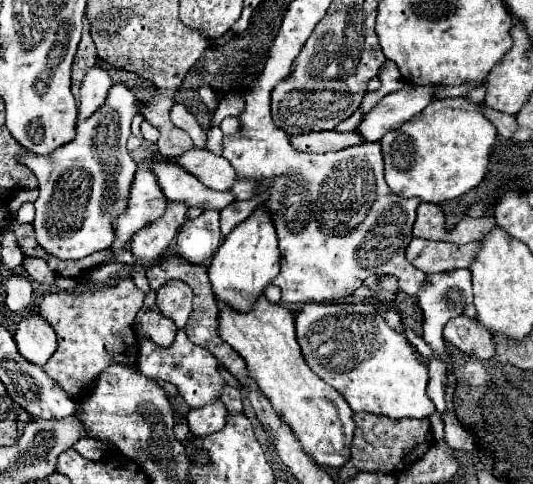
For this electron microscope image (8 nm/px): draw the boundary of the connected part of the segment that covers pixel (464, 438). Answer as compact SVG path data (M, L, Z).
M446 412L442 418L444 418L444 426L446 426L446 432L444 432L446 444L448 444L452 450L460 450L460 452L474 454L474 452L476 452L474 438L460 426L460 422L458 422L456 416L454 416L454 412Z

